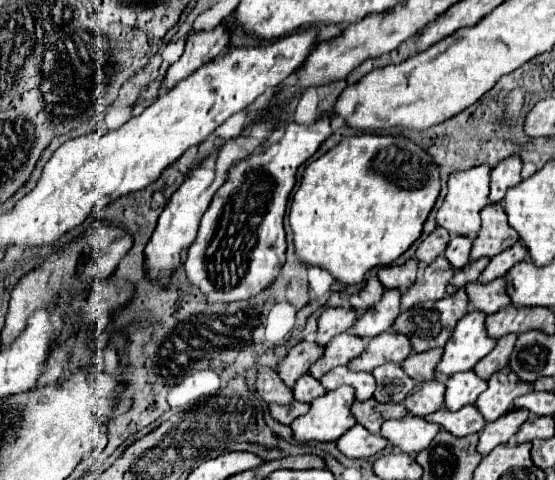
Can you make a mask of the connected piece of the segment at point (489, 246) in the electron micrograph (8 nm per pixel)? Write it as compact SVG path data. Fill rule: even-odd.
M502 202L484 206L480 216L482 216L482 228L480 228L480 232L474 240L474 246L472 246L472 254L470 254L472 260L476 260L480 256L492 258L520 240L516 230L506 220Z

